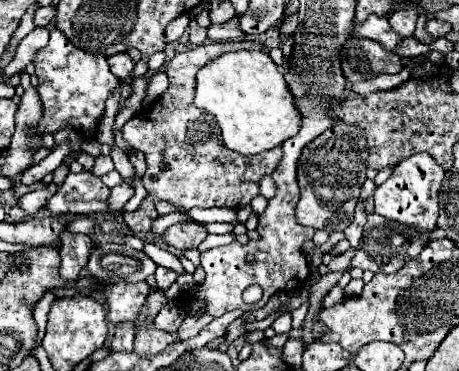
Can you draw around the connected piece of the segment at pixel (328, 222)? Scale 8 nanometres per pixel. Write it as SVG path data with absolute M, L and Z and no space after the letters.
M341 121L321 133L317 139L313 139L313 143L303 149L297 165L297 179L301 189L301 199L297 203L297 221L301 225L331 233L345 231L353 223L361 185L367 179L365 155L369 155L365 131L349 127Z

